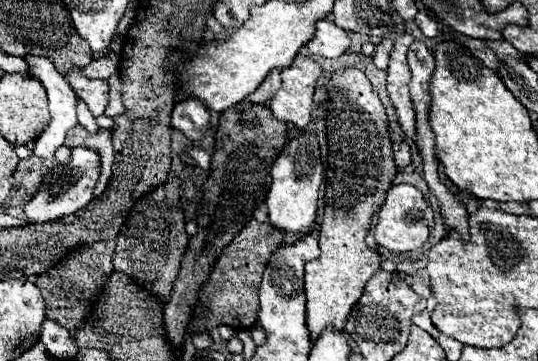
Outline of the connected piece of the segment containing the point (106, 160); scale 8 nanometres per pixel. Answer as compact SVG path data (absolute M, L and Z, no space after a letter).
M76 125L74 133L76 137L76 145L78 147L88 147L88 149L94 149L98 151L100 155L100 163L102 163L102 173L100 173L100 179L96 183L96 189L94 189L94 197L100 197L108 185L108 179L110 179L110 167L112 167L112 161L114 161L114 149L112 149L112 131L110 129L98 129L96 133L88 133L86 129L82 129L80 125Z

